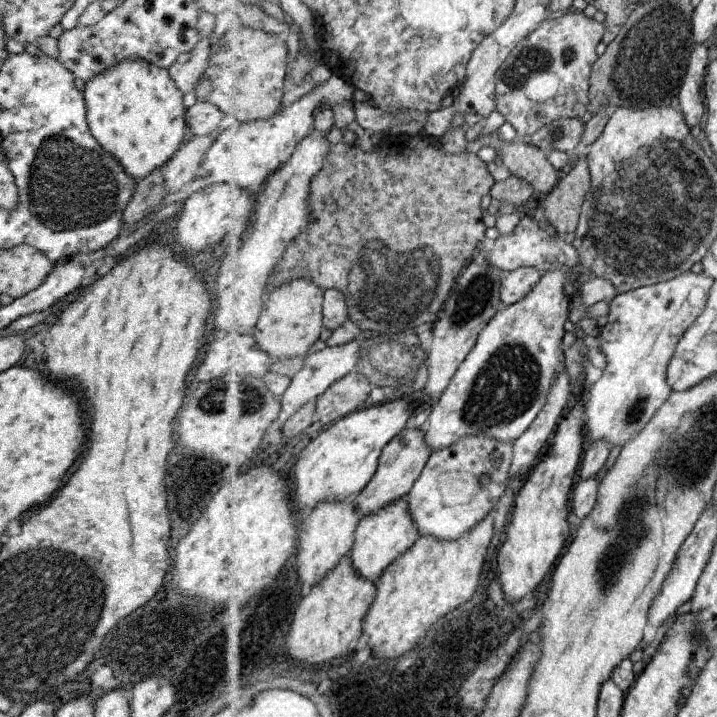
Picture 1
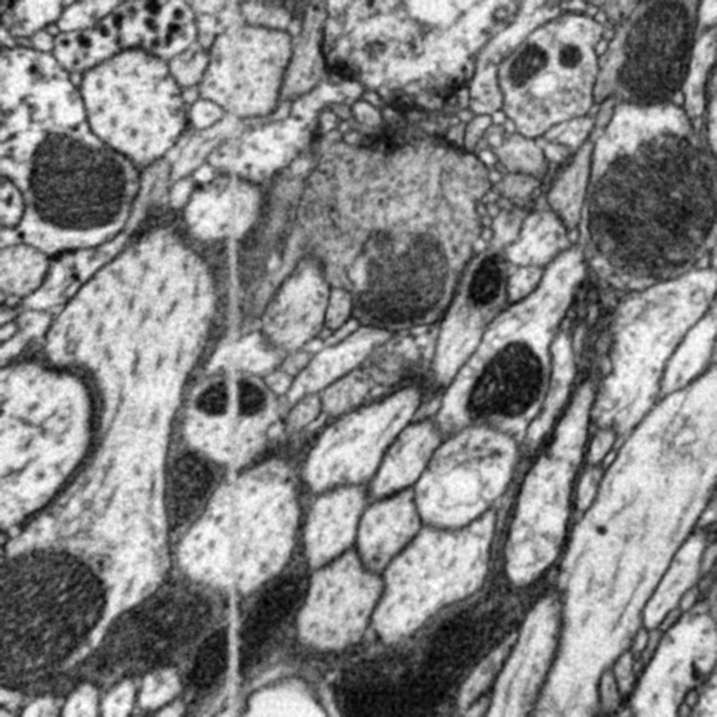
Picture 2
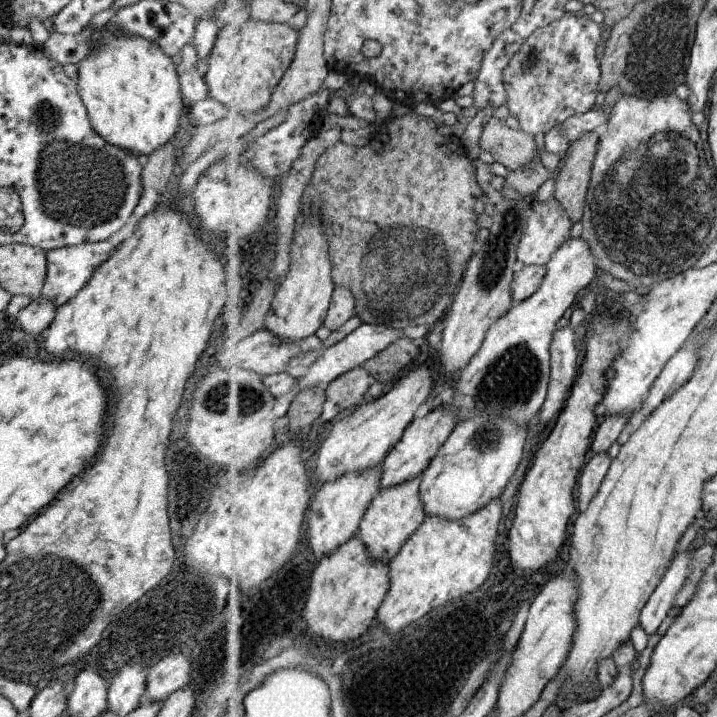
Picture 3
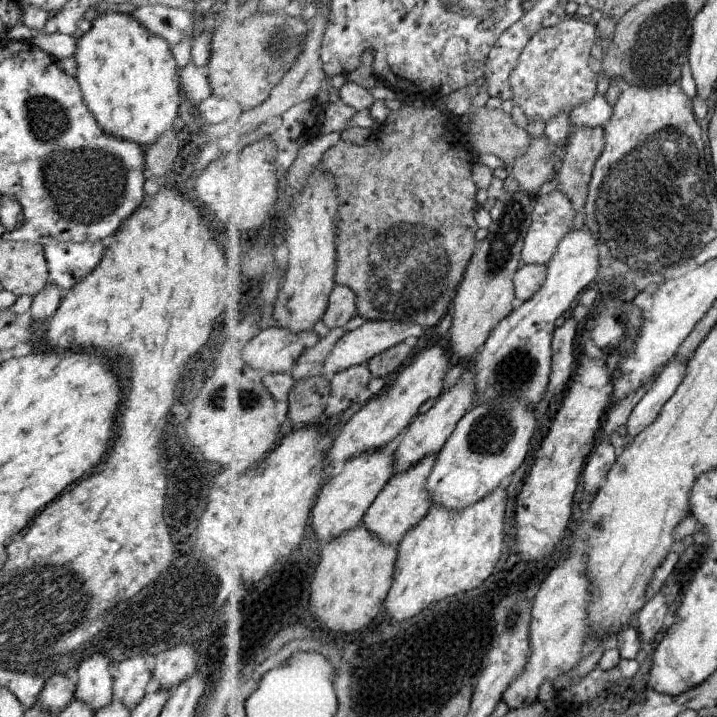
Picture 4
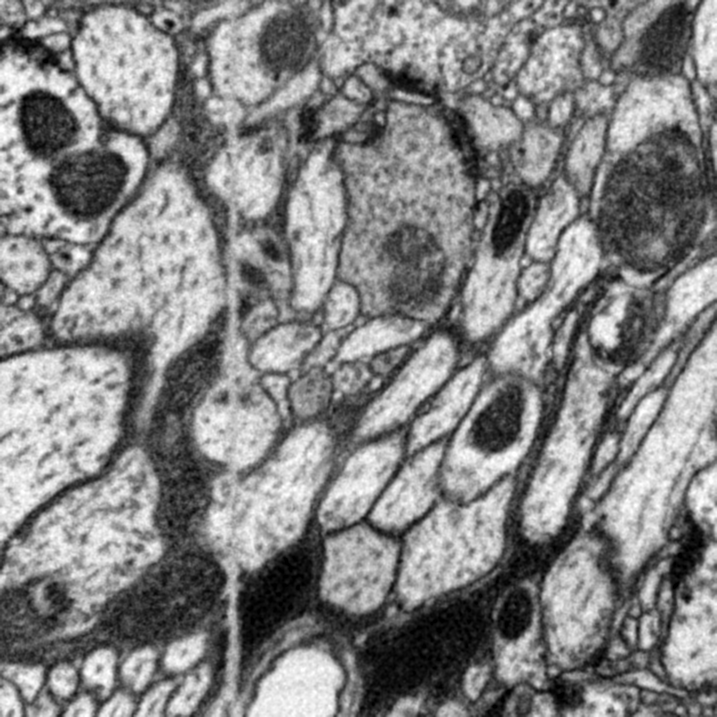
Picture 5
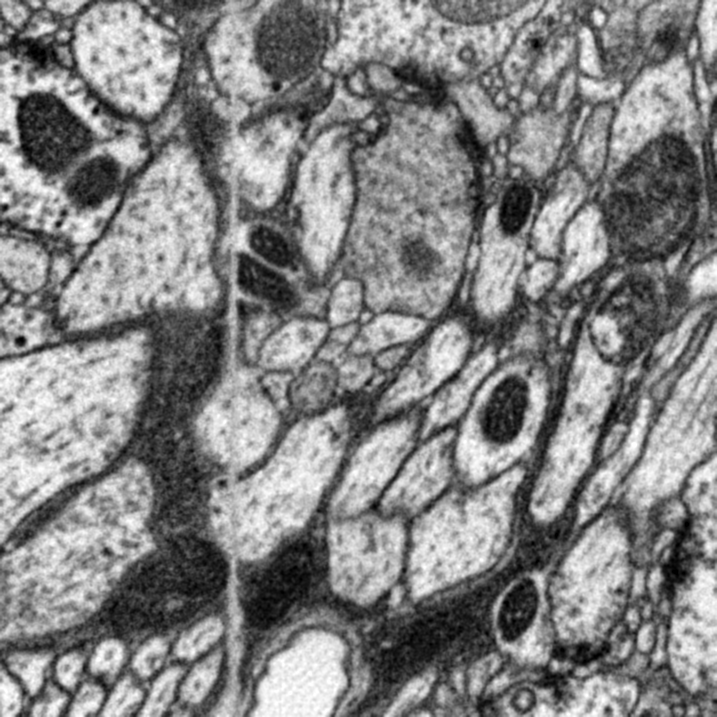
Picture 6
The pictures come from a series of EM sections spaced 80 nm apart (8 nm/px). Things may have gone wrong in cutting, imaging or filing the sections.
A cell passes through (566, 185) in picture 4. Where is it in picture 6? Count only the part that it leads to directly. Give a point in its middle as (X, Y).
(592, 154)

